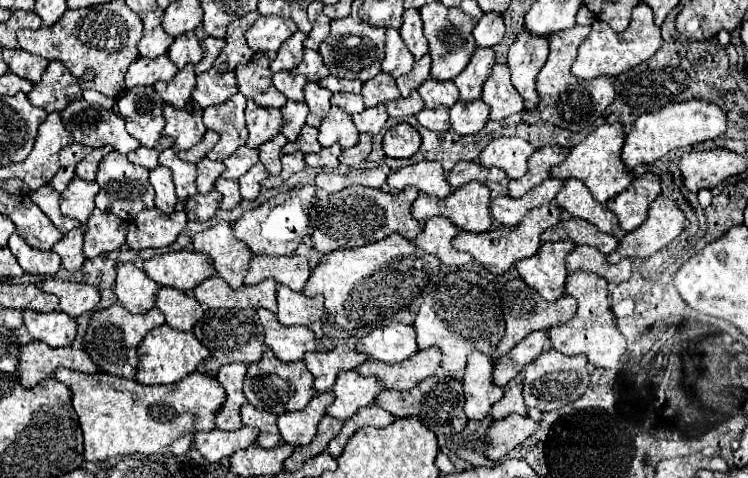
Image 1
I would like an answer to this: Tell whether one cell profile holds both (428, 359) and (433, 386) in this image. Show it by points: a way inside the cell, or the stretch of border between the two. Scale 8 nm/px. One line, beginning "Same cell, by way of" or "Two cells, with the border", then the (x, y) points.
Two cells, with the border (385, 389), (395, 389), (396, 391), (409, 391), (416, 387), (418, 383), (421, 383), (424, 379), (426, 379), (426, 377), (431, 377), (438, 374)

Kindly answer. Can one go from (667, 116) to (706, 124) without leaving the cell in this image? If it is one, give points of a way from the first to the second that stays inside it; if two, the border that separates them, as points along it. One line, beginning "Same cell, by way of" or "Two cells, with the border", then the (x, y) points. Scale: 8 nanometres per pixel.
Same cell, by way of (687, 123)

